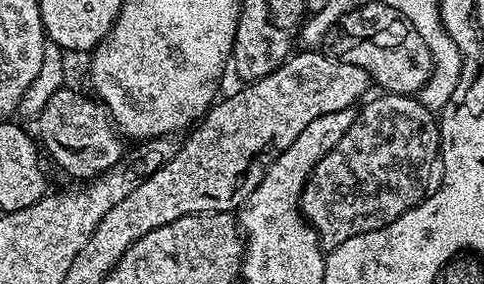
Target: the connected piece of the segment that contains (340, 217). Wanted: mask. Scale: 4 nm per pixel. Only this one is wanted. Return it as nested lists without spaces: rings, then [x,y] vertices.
[[[387,93],[381,97],[371,97],[357,111],[352,128],[348,128],[348,132],[340,136],[340,144],[336,144],[336,148],[332,148],[320,164],[316,164],[306,187],[302,189],[302,216],[318,234],[318,243],[323,251],[336,249],[344,244],[344,240],[352,240],[352,236],[382,230],[427,197],[426,185],[430,182],[430,173],[433,170],[435,173],[440,158],[439,119],[437,122],[435,111],[425,107],[417,97]]]

